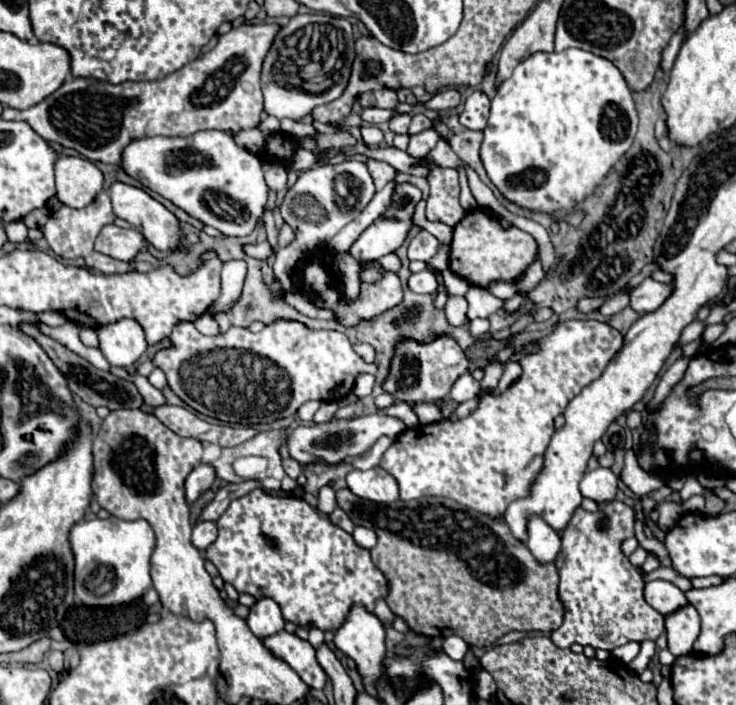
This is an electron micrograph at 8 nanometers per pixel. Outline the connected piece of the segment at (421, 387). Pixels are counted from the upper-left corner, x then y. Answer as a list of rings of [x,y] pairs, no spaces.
[[[440,337],[430,345],[420,345],[416,341],[406,339],[396,345],[396,355],[392,359],[390,377],[384,383],[384,391],[390,393],[394,399],[406,403],[432,401],[446,397],[454,381],[464,373],[468,373],[468,359],[454,339]]]

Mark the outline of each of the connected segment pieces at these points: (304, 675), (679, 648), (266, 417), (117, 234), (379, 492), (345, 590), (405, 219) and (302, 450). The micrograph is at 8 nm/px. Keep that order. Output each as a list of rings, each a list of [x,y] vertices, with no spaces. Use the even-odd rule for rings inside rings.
[[[278,631],[266,637],[264,645],[268,645],[268,649],[276,653],[276,657],[286,661],[308,687],[322,689],[324,683],[328,681],[324,669],[316,661],[314,647],[308,641],[300,639],[298,635],[292,635],[288,631]]]
[[[692,605],[680,609],[680,613],[672,613],[666,617],[666,633],[668,633],[668,649],[674,657],[682,657],[694,651],[694,643],[700,635],[700,615]]]
[[[276,319],[260,333],[232,327],[222,335],[206,337],[192,323],[180,323],[170,335],[172,347],[152,359],[166,373],[172,391],[202,415],[260,425],[292,417],[310,399],[336,401],[346,397],[358,375],[376,373],[376,361],[366,363],[354,353],[348,337],[334,329],[308,329],[298,321]]]
[[[118,225],[102,227],[100,235],[94,241],[94,249],[98,253],[110,255],[120,261],[132,261],[136,253],[146,245],[146,239],[138,229],[122,229]]]
[[[372,467],[368,471],[354,469],[352,473],[348,473],[346,481],[348,489],[362,499],[376,503],[392,503],[398,499],[398,483],[382,467]]]
[[[254,489],[248,495],[234,499],[216,525],[218,539],[204,551],[204,559],[214,563],[220,577],[234,585],[238,593],[276,601],[284,619],[304,629],[316,625],[322,631],[336,631],[336,625],[344,621],[344,613],[348,613],[348,605],[352,605],[352,601],[360,601],[360,605],[368,605],[368,609],[372,609],[376,597],[388,595],[388,581],[372,563],[370,553],[358,547],[350,533],[332,525],[326,513],[310,507],[300,497],[274,497]]]
[[[398,183],[390,207],[354,241],[354,245],[348,249],[348,253],[358,261],[374,261],[374,259],[380,259],[380,257],[392,253],[394,249],[398,249],[404,243],[404,239],[412,227],[412,213],[420,199],[422,199],[420,189],[416,189],[410,183]]]
[[[374,413],[374,415],[364,415],[364,417],[354,417],[354,419],[332,419],[330,423],[324,425],[302,425],[292,431],[292,435],[286,439],[286,447],[292,459],[296,459],[302,465],[310,465],[316,459],[326,459],[330,465],[338,465],[346,457],[356,457],[368,451],[378,437],[388,435],[390,439],[398,437],[406,429],[404,421],[398,417]]]

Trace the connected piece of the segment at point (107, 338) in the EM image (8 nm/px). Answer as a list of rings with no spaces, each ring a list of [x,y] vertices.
[[[128,319],[98,329],[98,339],[100,351],[114,367],[134,365],[148,349],[148,343],[144,341],[144,331],[140,329],[140,325],[136,325],[136,321]]]

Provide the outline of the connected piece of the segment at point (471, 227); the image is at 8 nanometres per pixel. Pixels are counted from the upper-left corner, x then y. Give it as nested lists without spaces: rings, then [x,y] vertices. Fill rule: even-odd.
[[[472,209],[454,227],[450,243],[450,269],[476,287],[488,287],[498,281],[516,281],[538,257],[538,243],[518,227],[504,229],[500,221],[482,209]]]

